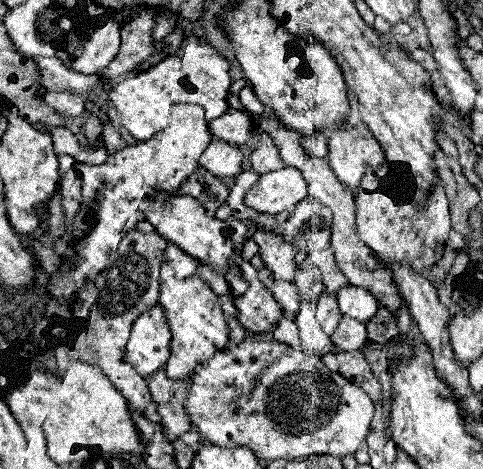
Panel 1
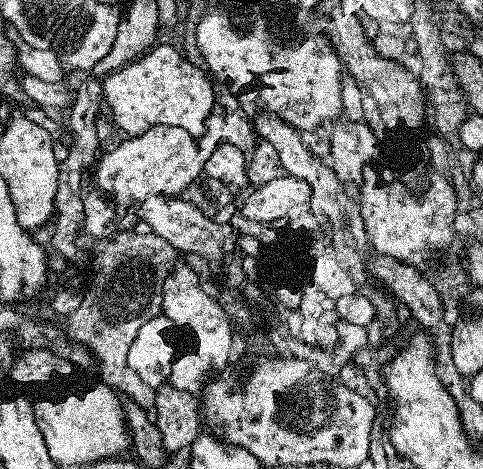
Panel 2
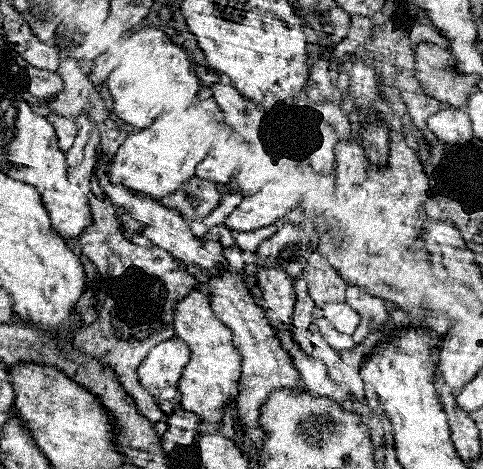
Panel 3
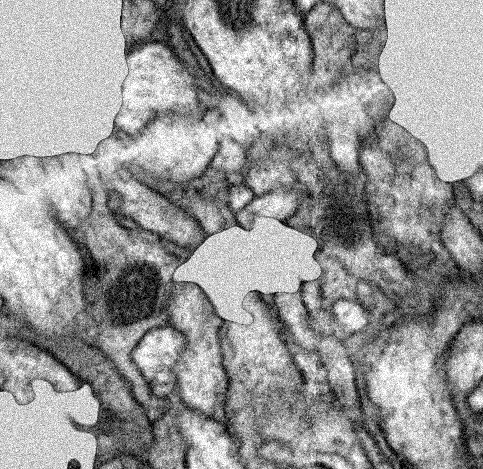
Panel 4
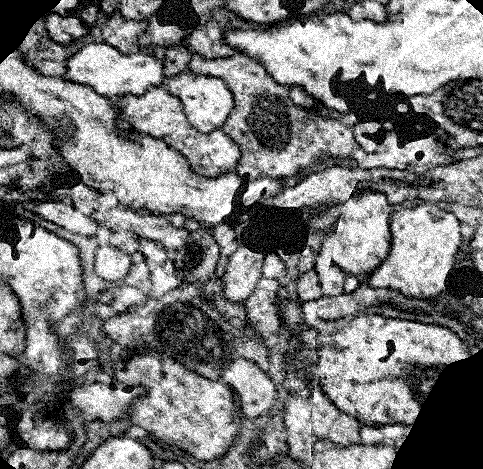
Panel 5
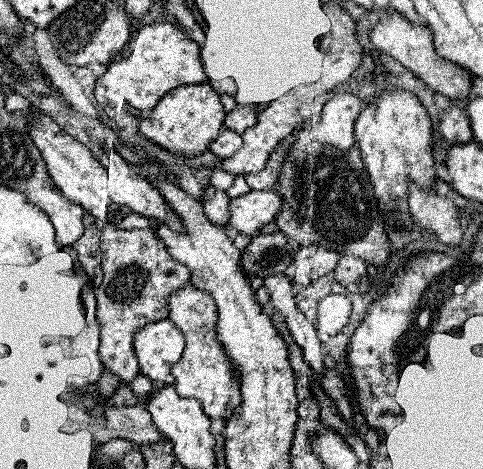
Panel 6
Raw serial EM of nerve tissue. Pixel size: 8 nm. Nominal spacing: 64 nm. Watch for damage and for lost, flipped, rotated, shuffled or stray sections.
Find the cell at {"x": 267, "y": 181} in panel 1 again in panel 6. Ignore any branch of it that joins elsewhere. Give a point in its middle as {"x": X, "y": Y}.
{"x": 247, "y": 214}

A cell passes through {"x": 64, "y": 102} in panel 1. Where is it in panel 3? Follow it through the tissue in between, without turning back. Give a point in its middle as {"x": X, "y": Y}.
{"x": 42, "y": 84}

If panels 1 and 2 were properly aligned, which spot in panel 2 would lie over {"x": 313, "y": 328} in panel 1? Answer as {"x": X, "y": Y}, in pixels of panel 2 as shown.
{"x": 316, "y": 334}

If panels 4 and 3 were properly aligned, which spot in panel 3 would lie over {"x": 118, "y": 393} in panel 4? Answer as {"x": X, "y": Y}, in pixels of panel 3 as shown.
{"x": 126, "y": 408}

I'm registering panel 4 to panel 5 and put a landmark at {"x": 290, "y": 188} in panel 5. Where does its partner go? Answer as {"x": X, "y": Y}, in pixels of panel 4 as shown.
{"x": 170, "y": 235}

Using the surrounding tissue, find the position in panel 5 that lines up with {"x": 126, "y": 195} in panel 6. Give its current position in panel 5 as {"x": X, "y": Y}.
{"x": 337, "y": 178}

